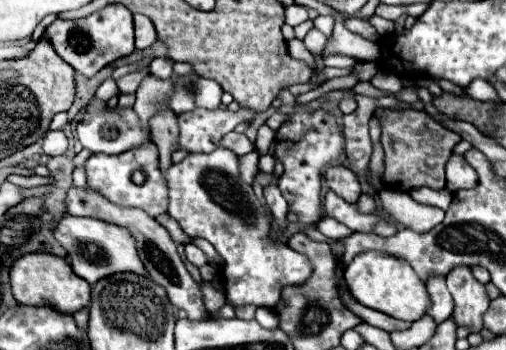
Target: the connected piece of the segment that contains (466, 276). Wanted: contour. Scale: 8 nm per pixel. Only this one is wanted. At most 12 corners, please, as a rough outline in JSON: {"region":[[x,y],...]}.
{"region":[[465,266],[447,274],[453,320],[481,332],[485,286]]}

